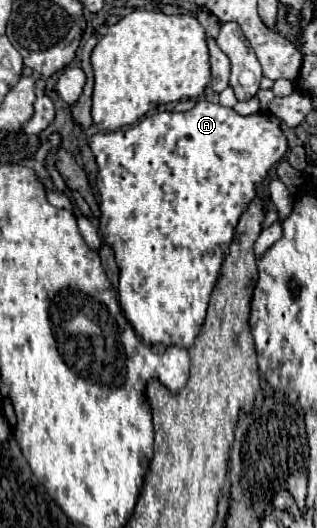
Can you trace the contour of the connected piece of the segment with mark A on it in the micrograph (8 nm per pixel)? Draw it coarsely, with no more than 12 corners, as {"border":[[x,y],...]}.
{"border":[[199,100],[91,136],[145,344],[189,350],[279,120]]}

